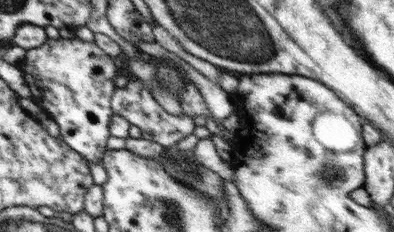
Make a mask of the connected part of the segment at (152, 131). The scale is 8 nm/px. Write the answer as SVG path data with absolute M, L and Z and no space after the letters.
M134 79L128 81L126 87L117 88L111 98L111 107L114 113L126 117L131 125L137 126L141 130L141 138L148 139L163 147L176 145L179 140L192 134L196 120L192 120L183 112L179 115L173 115L166 112L164 108L152 97L151 89L144 88L143 81Z

